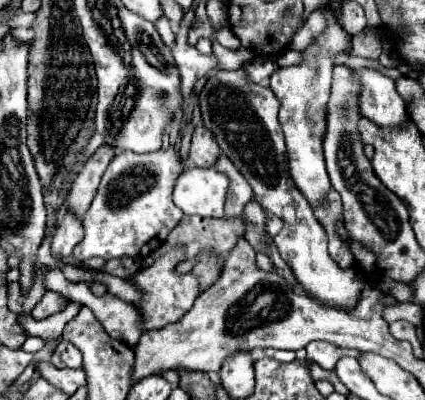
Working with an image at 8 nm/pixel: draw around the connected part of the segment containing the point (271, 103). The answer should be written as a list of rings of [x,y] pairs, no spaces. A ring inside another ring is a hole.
[[[213,69],[199,93],[199,107],[203,125],[213,133],[221,151],[251,183],[259,203],[283,221],[283,229],[273,243],[281,259],[291,267],[305,295],[325,307],[335,307],[345,313],[355,311],[365,279],[359,269],[341,269],[329,257],[325,229],[313,215],[309,203],[305,203],[305,197],[297,191],[295,183],[289,179],[285,137],[279,125],[279,101],[273,91],[249,81],[243,69]]]

